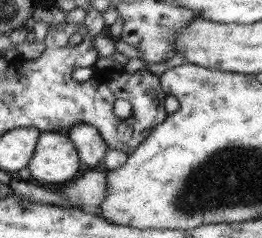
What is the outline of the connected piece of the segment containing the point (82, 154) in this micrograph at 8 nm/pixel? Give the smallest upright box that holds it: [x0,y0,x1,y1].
[67,122,109,170]

